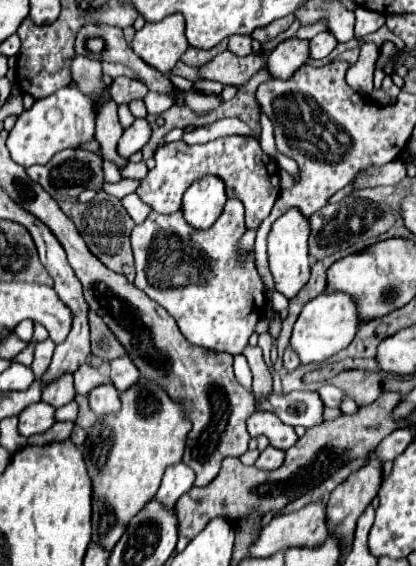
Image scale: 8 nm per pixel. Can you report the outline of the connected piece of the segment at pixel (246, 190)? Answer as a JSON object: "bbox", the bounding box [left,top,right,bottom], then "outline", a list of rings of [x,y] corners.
{"bbox":[136,136,280,230],"outline":[[[226,136],[206,144],[196,144],[196,146],[188,146],[182,140],[178,140],[158,148],[154,154],[154,160],[156,160],[156,166],[146,174],[144,180],[140,180],[136,194],[142,198],[142,202],[150,204],[150,208],[160,214],[172,214],[180,210],[182,196],[188,190],[188,186],[206,174],[216,176],[224,182],[228,198],[242,200],[246,210],[248,230],[258,230],[258,224],[270,214],[280,194],[278,162],[268,154],[264,154],[264,150],[254,138]]]}

